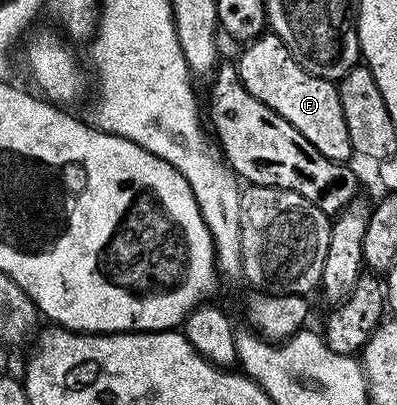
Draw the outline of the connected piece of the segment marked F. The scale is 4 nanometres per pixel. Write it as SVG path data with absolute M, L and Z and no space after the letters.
M261 34L243 45L244 53L238 61L238 69L243 86L254 98L270 110L282 114L310 146L322 150L326 158L348 162L353 159L350 134L346 130L346 118L342 118L342 98L340 89L333 81L310 74L290 54L282 38L271 34Z

